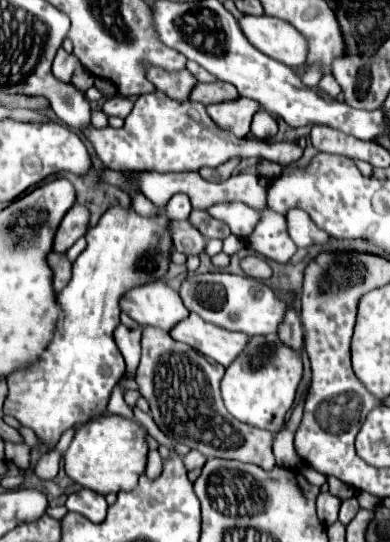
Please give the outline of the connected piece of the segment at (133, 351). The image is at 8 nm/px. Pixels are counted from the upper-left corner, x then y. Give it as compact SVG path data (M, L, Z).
M120 324L114 332L114 338L116 338L116 344L126 360L126 370L128 374L134 378L136 374L136 366L138 366L138 360L140 360L140 332L142 328L126 328L124 324Z

